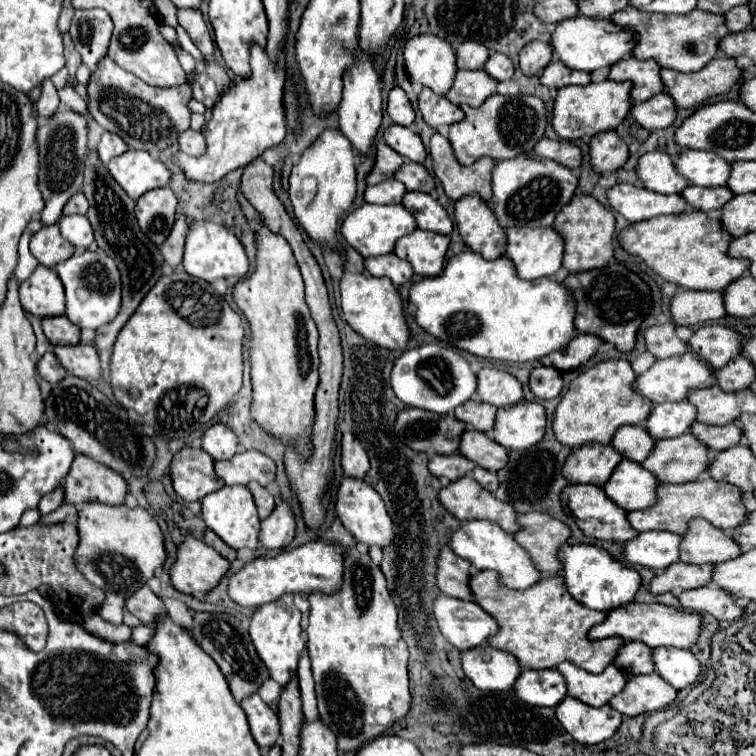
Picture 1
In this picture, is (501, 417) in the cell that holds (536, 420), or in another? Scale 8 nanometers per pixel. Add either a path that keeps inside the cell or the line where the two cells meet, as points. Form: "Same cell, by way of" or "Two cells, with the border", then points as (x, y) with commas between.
Same cell, by way of (529, 423)

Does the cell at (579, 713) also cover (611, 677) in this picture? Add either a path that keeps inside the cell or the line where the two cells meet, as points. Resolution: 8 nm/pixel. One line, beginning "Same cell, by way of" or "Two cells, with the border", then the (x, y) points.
Two cells, with the border (568, 695), (572, 695), (574, 698), (581, 700), (584, 704), (588, 704), (588, 706), (600, 707), (610, 703)

